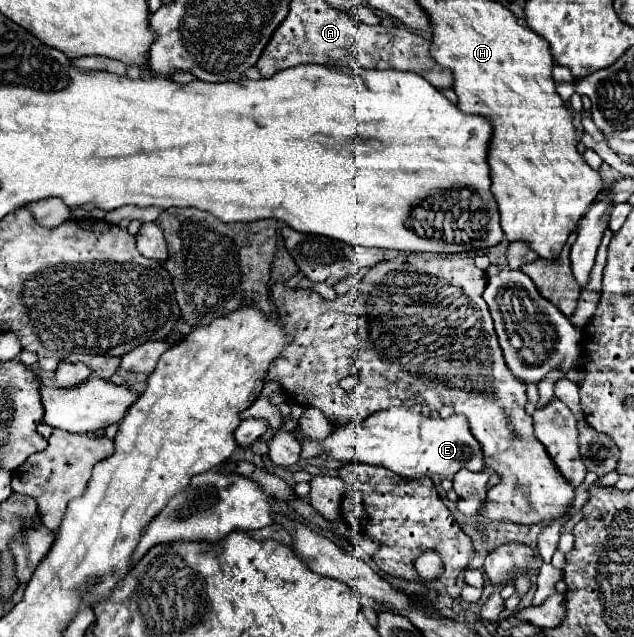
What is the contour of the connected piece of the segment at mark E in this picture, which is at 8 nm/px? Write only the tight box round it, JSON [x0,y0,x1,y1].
[299,406,485,478]

